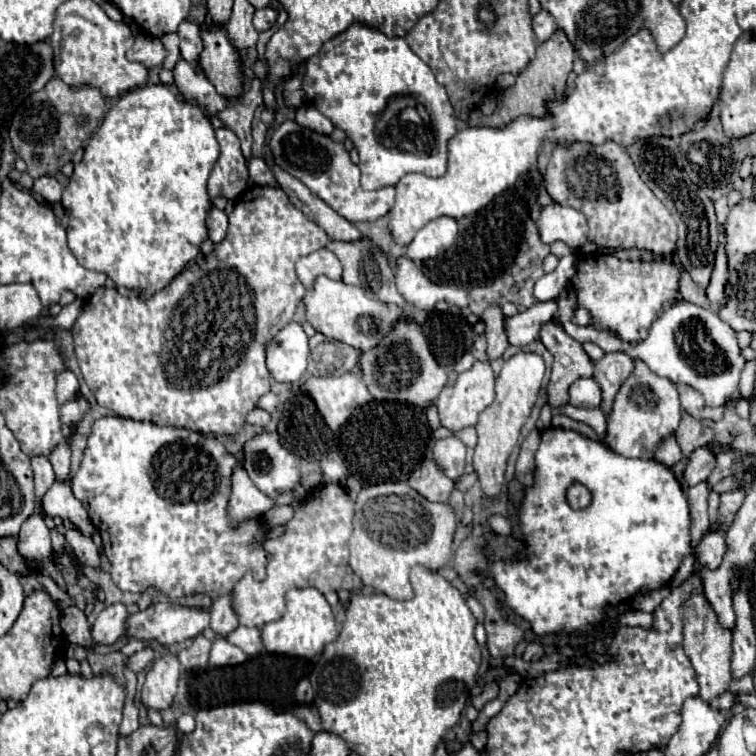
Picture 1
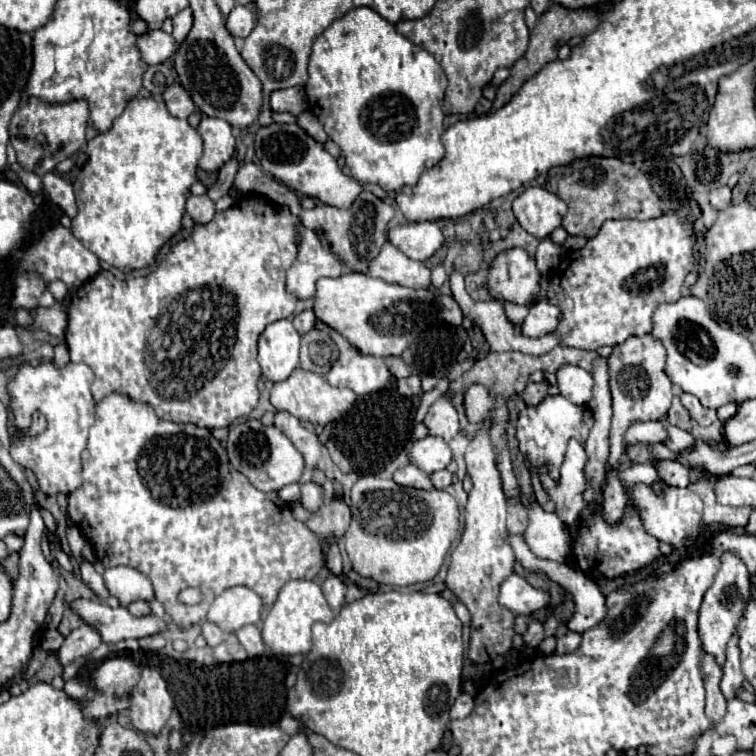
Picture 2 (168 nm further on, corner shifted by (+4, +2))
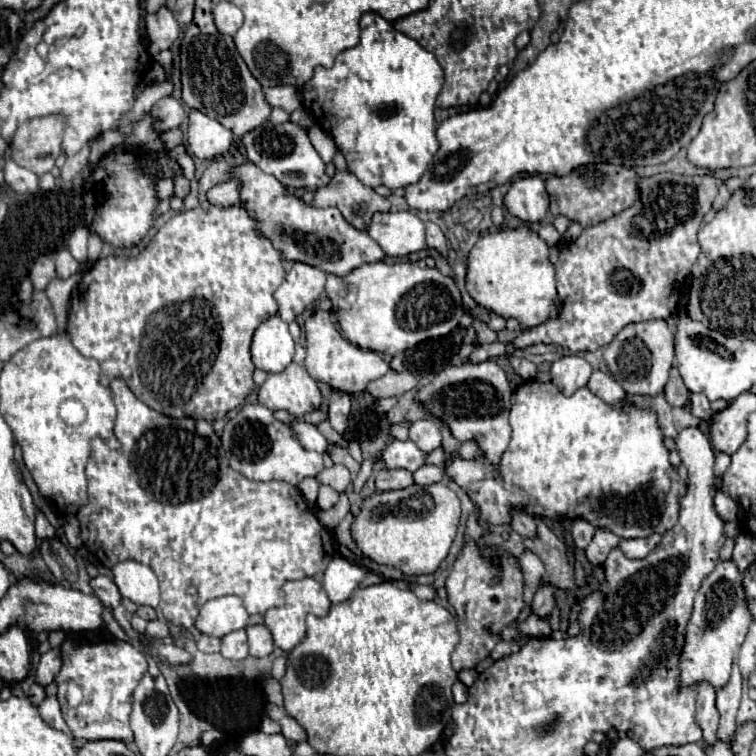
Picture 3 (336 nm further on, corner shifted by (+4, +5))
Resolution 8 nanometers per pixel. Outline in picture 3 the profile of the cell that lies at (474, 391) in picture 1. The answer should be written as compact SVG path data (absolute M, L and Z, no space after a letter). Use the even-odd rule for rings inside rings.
M425 418L409 426L409 440L417 444L423 452L431 452L441 446L441 420L435 418Z

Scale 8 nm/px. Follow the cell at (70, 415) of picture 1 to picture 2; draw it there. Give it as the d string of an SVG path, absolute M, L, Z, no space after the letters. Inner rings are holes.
M43 363L39 367L23 365L9 383L15 427L19 431L31 425L33 411L41 411L47 417L47 429L39 437L19 437L11 445L13 459L35 473L41 491L47 495L67 495L81 485L81 451L85 449L87 431L95 421L97 407L89 389L91 381L93 371L87 365L69 363L57 369L53 363Z

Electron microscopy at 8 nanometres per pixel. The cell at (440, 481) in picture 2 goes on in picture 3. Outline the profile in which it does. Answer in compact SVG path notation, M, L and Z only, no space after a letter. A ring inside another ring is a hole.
M421 466L417 472L413 472L413 480L419 486L429 486L443 480L443 470L439 466Z

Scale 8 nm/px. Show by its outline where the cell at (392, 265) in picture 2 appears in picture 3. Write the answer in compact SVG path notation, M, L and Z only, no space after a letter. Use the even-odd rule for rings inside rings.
M247 162L231 170L231 178L241 184L239 206L253 216L257 224L257 234L265 236L273 248L277 248L281 260L313 264L327 274L347 276L353 268L361 264L383 260L383 250L367 232L353 228L337 208L315 208L305 204L301 198L293 196L279 180L261 172L255 164Z

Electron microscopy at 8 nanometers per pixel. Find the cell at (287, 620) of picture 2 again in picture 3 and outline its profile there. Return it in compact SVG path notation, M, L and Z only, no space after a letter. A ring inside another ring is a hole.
M301 578L301 580L285 582L283 590L285 590L285 604L267 610L265 626L271 630L275 644L281 650L291 652L305 636L305 618L307 618L307 614L325 616L329 612L329 608L331 608L331 600L329 600L327 592L323 590L323 586L317 580L313 580L313 578Z

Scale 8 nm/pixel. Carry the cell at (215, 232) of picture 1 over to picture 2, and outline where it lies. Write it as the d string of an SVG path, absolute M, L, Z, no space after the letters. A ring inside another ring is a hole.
M191 195L189 201L187 201L187 213L193 217L195 223L205 225L215 215L215 203L207 195L201 195L201 197Z

